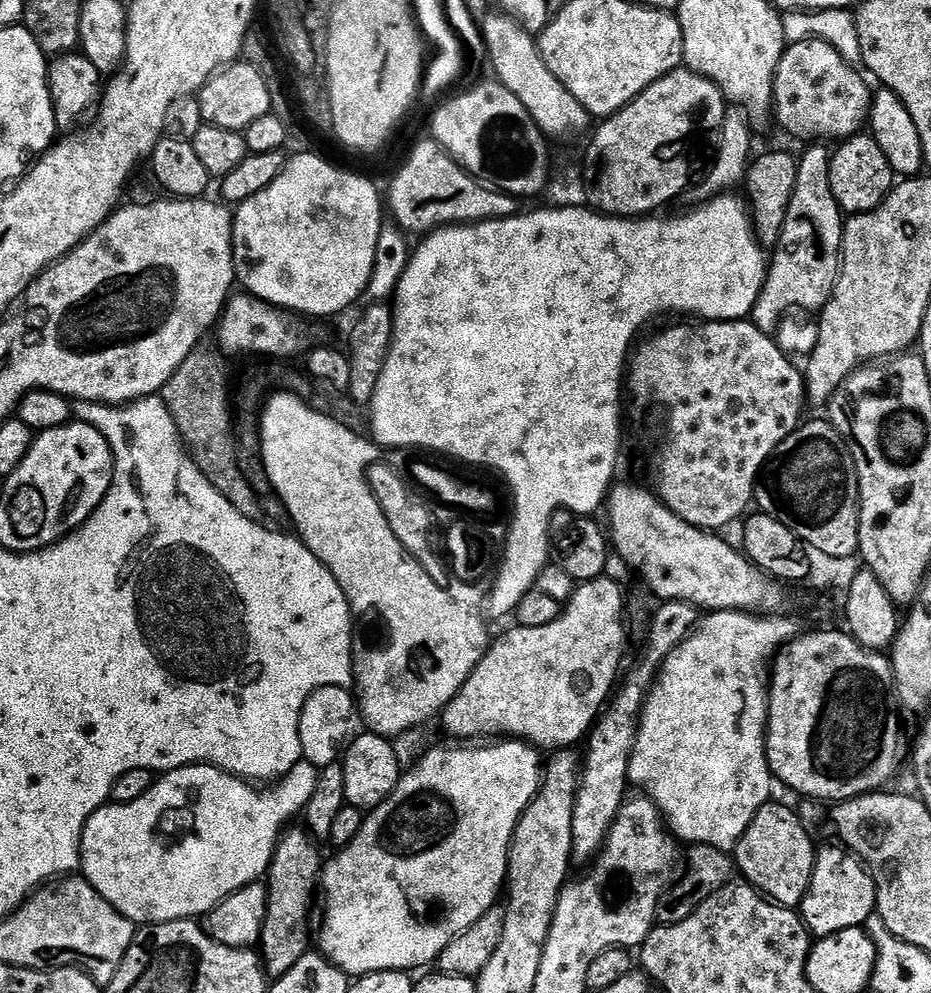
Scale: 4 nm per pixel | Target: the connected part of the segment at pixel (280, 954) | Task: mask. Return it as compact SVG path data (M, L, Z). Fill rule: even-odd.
M303 827L292 828L281 835L272 855L272 865L266 873L268 909L258 951L269 977L285 976L303 956L309 955L308 919L312 916L312 899L318 896L318 881L322 876L322 859L317 841ZM289 831L289 832L288 832Z

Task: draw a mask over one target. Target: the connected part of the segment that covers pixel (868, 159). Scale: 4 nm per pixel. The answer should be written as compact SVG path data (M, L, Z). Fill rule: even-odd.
M859 133L845 139L838 150L833 151L830 164L830 188L841 211L847 215L872 212L883 204L896 184L896 175L878 142L870 134Z

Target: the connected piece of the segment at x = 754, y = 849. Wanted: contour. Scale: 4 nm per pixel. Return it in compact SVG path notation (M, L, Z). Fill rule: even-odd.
M769 802L764 804L762 810L758 810L758 814L754 814L746 834L742 834L742 838L736 843L734 864L738 869L739 875L747 883L751 884L757 892L763 894L767 899L781 904L784 908L796 910L799 909L800 903L803 902L804 896L808 892L817 849L815 847L812 848L812 840L808 837L811 836L809 829L805 828L800 821L799 815L793 809L791 812L786 805L776 803Z

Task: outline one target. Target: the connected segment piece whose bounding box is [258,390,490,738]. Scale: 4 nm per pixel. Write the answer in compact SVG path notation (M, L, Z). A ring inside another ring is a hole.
M291 390L283 391L278 393L277 396L269 395L267 397L267 400L269 399L268 405L265 408L263 405L262 415L258 420L260 457L264 460L266 474L272 483L273 493L277 497L280 495L280 500L284 503L284 508L288 511L293 526L296 527L294 529L295 535L312 551L314 558L318 558L318 562L322 562L322 566L326 566L326 570L330 570L330 574L334 574L338 586L342 586L342 594L346 594L348 599L354 621L352 674L354 677L354 696L358 701L359 715L360 712L364 715L364 720L368 723L366 725L367 731L375 732L378 736L397 738L396 736L402 735L403 732L408 732L411 728L426 723L435 712L436 715L443 713L444 707L460 693L460 687L464 685L466 678L470 678L474 666L478 666L478 662L488 650L490 635L488 636L487 630L484 629L486 620L484 616L478 618L474 615L476 592L468 592L468 588L464 588L464 592L452 592L437 577L430 577L429 574L426 574L419 562L404 550L401 542L398 542L394 530L387 522L386 514L382 512L382 507L378 504L378 499L367 484L367 470L378 460L378 455L376 455L376 452L378 453L377 445L367 435L351 432L346 426L339 424L335 416L327 416L325 412L315 412L312 405L297 393Z

